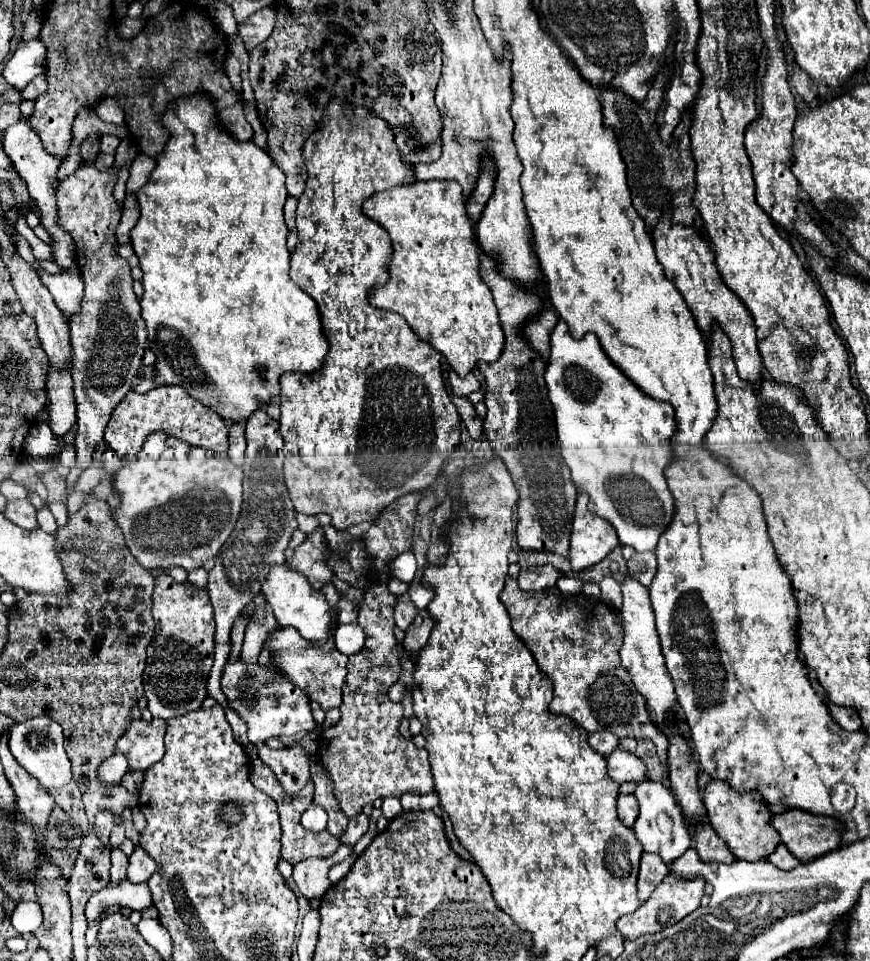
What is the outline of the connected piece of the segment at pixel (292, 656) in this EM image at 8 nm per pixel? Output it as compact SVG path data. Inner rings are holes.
M287 626L281 630L275 628L273 632L269 632L265 646L271 650L271 662L273 662L273 668L277 670L277 674L287 678L291 684L299 686L325 712L341 706L341 686L347 676L347 668L345 668L347 656L335 648L333 636L327 638L325 642L317 644L317 642L301 638L301 634L297 634L297 630Z

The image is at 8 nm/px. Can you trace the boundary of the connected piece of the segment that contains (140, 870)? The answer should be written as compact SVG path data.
M137 844L133 854L129 856L129 868L127 868L127 880L129 882L147 882L155 870L153 858Z

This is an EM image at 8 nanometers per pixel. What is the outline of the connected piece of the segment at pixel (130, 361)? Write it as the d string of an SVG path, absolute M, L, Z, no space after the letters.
M83 164L75 174L67 176L57 188L57 216L59 226L73 238L77 248L77 262L81 268L81 276L85 282L85 296L81 300L81 310L69 320L71 326L71 348L73 348L73 382L75 382L75 402L77 402L77 436L75 436L75 452L77 452L77 468L87 470L93 464L93 454L97 444L103 442L103 430L109 422L111 410L125 398L131 390L137 370L141 366L141 358L145 352L147 330L141 318L141 306L133 292L131 266L117 254L115 228L121 220L121 208L113 198L113 186L117 182L115 170L99 172L93 164Z

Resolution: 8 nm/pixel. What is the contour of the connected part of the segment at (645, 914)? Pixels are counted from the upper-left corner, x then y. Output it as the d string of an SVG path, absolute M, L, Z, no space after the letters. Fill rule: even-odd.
M663 878L663 882L653 890L651 898L647 902L643 902L633 914L625 914L617 920L617 930L623 934L623 938L627 940L637 940L643 934L655 934L665 930L667 926L677 924L679 920L683 920L687 914L691 914L693 910L699 908L701 898L703 898L703 888L705 888L705 880L697 878L697 880L685 880L681 882L681 878Z

